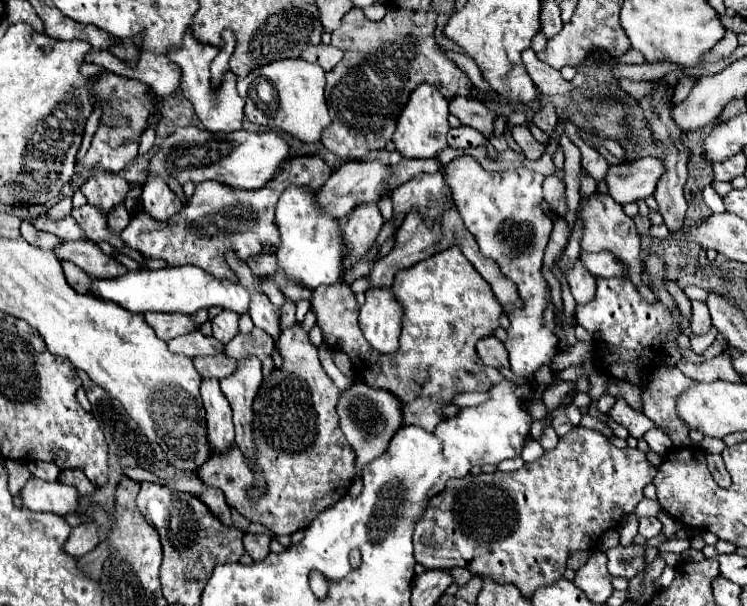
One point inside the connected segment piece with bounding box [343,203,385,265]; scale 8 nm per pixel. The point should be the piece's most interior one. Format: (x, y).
(363, 224)

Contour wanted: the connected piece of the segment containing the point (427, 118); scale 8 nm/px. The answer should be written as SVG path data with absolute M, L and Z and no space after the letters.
M421 83L419 87L413 89L407 105L403 107L403 111L397 119L397 129L393 133L395 149L409 159L435 157L441 149L447 147L447 139L445 139L447 131L449 131L447 117L449 117L447 99L443 99L443 95L431 83Z

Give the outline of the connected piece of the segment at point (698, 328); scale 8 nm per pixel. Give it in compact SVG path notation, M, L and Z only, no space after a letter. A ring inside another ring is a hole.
M691 301L691 329L695 335L705 335L711 329L711 319L709 319L709 309L701 301Z

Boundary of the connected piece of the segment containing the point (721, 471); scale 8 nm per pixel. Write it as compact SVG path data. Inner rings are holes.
M707 455L707 463L709 463L709 471L713 475L713 479L719 483L719 487L729 487L731 485L731 477L723 465L721 455Z

